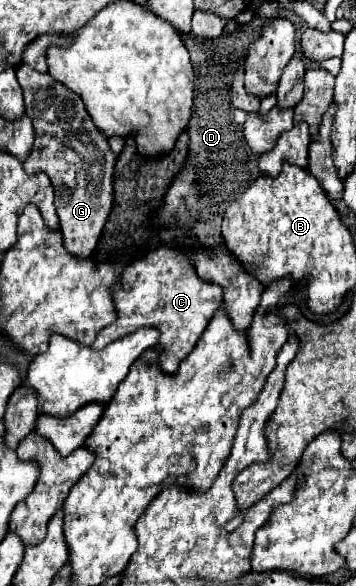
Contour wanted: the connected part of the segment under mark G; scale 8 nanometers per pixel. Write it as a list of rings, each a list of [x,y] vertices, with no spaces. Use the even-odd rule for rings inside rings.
[[[31,66],[17,68],[17,80],[25,96],[25,112],[33,120],[35,144],[25,160],[27,172],[45,172],[55,190],[55,208],[61,232],[71,254],[89,256],[99,242],[103,226],[113,208],[115,192],[115,160],[107,136],[95,128],[79,94],[71,92],[49,74],[41,74]]]

